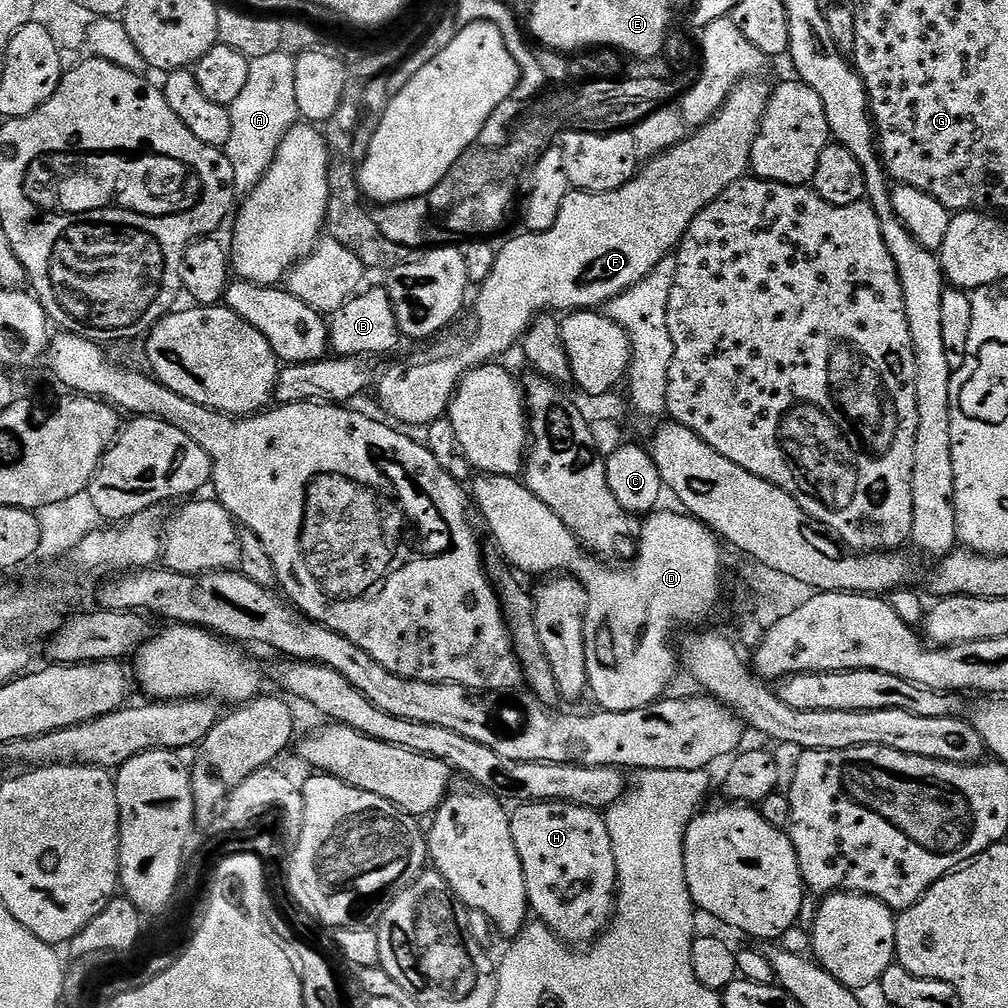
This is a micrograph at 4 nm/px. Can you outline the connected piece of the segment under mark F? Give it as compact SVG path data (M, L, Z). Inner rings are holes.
M745 78L729 92L728 97L724 99L724 104L716 112L715 116L706 124L701 124L691 134L685 136L681 144L675 144L668 152L663 152L660 156L651 157L647 161L648 164L637 171L636 176L629 184L622 186L613 192L577 192L569 191L568 196L562 202L562 210L558 210L558 218L554 222L554 226L550 226L550 230L545 232L528 232L524 236L516 236L513 240L508 240L504 245L499 245L496 253L496 261L490 270L490 274L484 279L483 284L479 285L476 296L476 333L468 340L468 345L461 352L456 352L453 356L440 356L437 360L424 360L421 364L412 364L409 368L392 368L383 373L378 380L378 389L380 388L380 400L384 403L384 408L393 416L393 421L404 424L432 424L435 420L443 421L448 411L448 405L452 402L452 395L455 394L460 380L464 373L470 368L479 368L481 364L486 364L500 358L503 352L508 352L512 348L512 343L519 341L527 332L528 327L532 325L532 319L539 316L541 312L549 310L560 310L556 308L564 308L563 310L596 310L601 306L607 305L618 294L625 292L630 286L634 286L638 282L642 282L642 278L646 278L658 266L658 262L662 262L666 257L673 255L680 247L680 239L686 234L686 230L690 226L690 222L694 222L694 218L706 206L710 206L710 202L714 202L714 198L718 198L718 194L722 194L722 190L729 188L734 182L745 179L746 173L749 171L752 163L752 144L756 140L756 135L760 129L762 118L766 114L766 106L768 99L772 96L773 85L767 84L761 78Z

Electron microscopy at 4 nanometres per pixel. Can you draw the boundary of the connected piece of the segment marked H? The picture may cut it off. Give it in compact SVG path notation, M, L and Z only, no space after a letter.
M560 800L524 802L517 808L520 809L511 813L512 833L526 874L526 894L531 911L540 915L537 916L539 923L551 928L565 942L580 946L583 940L595 941L614 915L617 890L614 846L610 842L610 830L606 830L603 815L595 808L564 804Z

